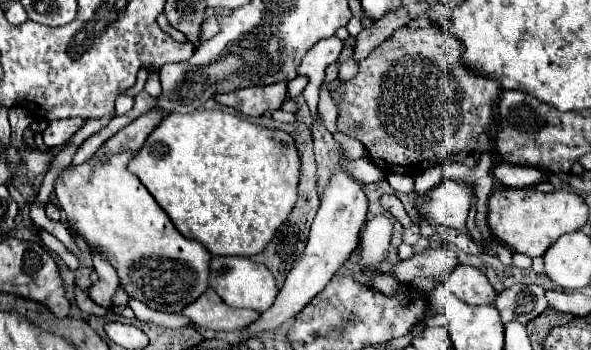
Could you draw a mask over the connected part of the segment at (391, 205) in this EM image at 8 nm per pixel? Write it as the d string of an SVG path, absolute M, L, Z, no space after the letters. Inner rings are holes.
M383 195L380 203L387 212L395 217L402 224L404 229L412 226L412 221L406 213L402 202L394 195Z

